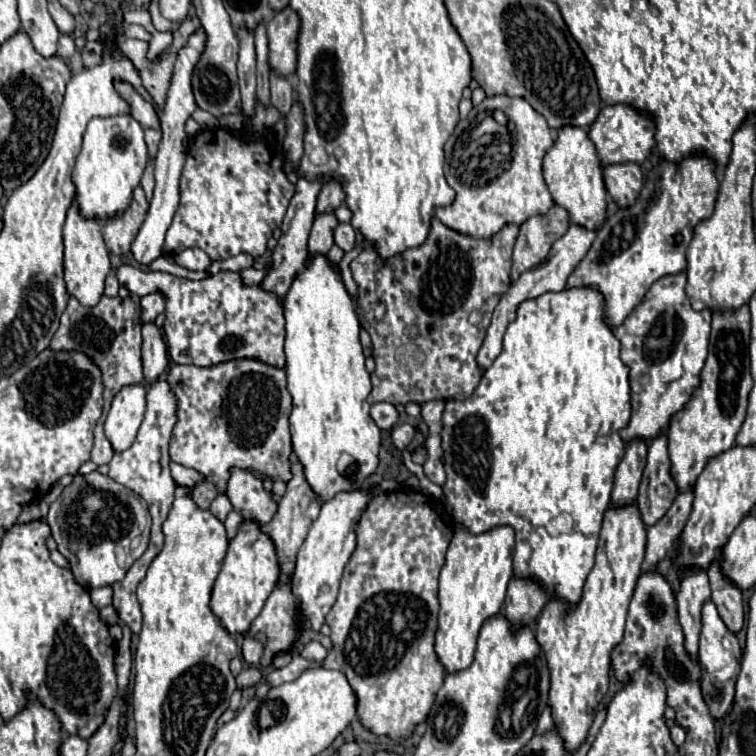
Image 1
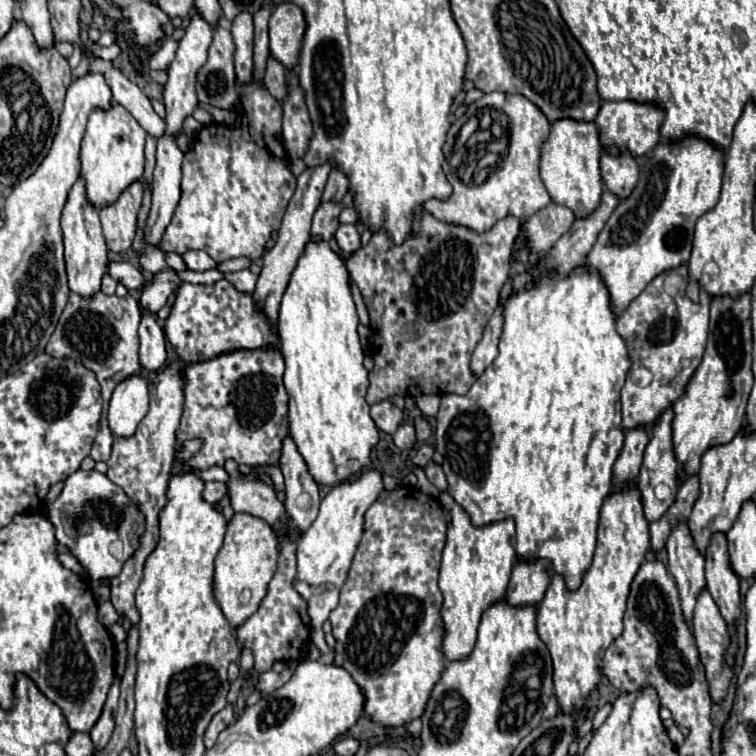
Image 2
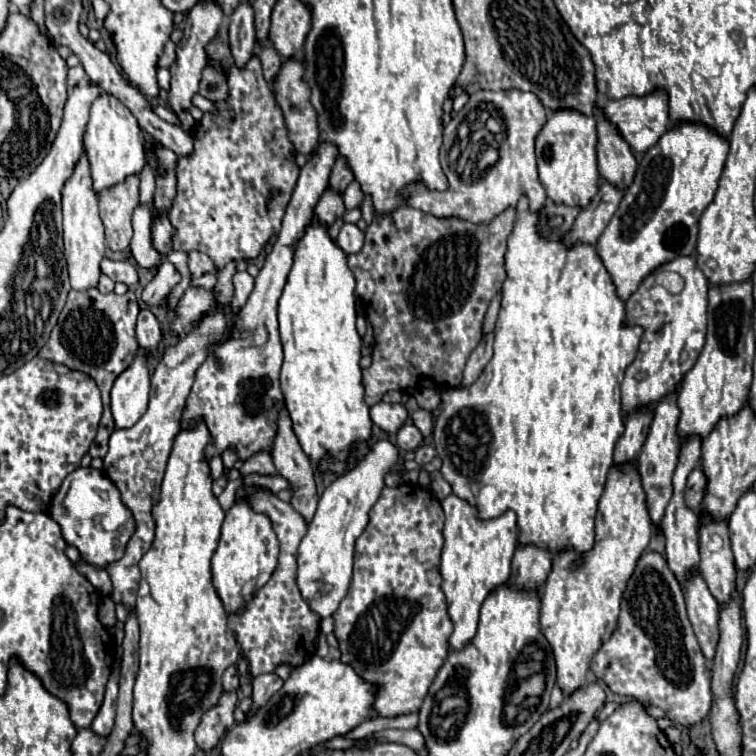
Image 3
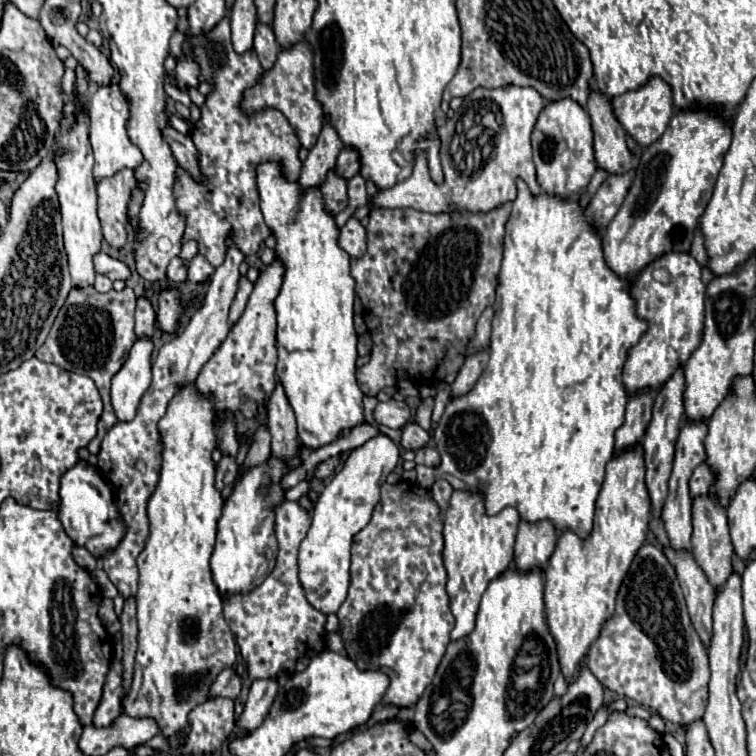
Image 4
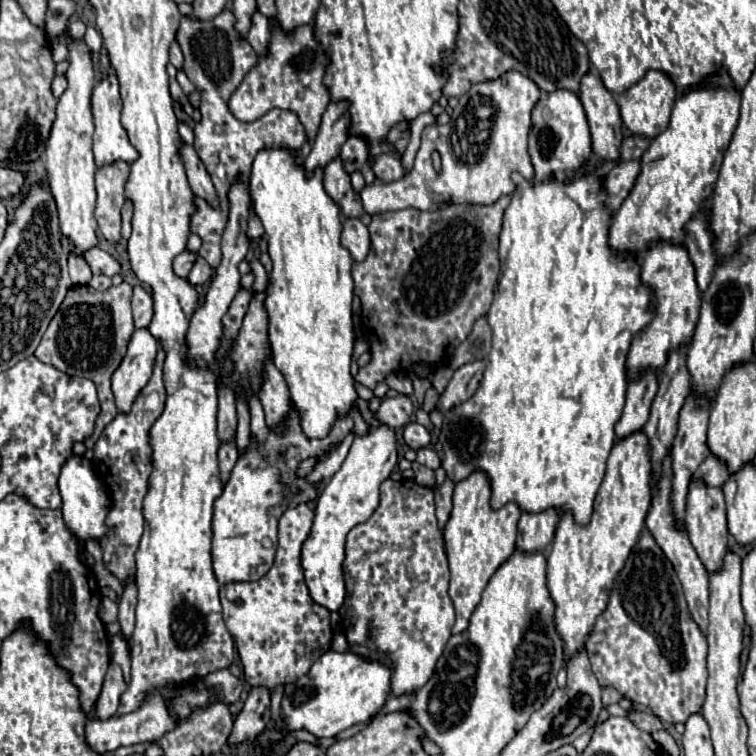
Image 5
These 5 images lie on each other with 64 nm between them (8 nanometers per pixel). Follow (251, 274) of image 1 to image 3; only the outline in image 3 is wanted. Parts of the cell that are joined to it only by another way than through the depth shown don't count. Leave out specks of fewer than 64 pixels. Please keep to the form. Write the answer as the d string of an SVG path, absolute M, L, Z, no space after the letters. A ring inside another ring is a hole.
M236 272L236 276L232 276L232 284L234 284L234 304L232 306L234 306L234 312L238 312L254 288L254 278L248 272Z

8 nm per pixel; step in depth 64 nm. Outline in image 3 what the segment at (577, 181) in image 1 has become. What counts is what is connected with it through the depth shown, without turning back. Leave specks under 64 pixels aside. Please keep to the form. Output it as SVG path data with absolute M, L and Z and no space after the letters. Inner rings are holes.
M558 110L548 118L536 138L538 174L548 198L552 198L556 204L578 208L586 208L592 202L592 196L596 196L600 186L600 174L596 166L596 144L598 132L594 116L584 116L576 110Z

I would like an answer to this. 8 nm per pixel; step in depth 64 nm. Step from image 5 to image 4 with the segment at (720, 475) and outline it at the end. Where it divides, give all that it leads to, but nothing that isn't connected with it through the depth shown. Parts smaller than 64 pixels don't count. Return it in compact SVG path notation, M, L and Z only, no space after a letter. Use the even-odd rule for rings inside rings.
M700 464L696 468L696 472L692 474L692 478L690 478L690 496L692 496L692 500L698 498L698 496L708 494L712 486L714 486L712 470L708 468L708 464Z

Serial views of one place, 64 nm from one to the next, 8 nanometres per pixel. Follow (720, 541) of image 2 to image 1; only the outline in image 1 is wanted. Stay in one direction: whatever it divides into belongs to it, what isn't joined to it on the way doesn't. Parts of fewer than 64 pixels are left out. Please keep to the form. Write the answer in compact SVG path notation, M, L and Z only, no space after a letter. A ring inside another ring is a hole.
M712 562L708 568L708 578L712 586L712 602L716 604L720 618L732 634L738 634L744 626L742 592L720 574L720 562Z

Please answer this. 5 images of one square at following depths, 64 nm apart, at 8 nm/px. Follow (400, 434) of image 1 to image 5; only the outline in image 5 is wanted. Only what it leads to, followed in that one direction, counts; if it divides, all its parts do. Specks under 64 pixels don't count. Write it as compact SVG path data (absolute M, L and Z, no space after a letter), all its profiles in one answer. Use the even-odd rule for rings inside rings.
M410 422L410 424L404 426L404 442L406 442L406 446L410 446L412 450L420 450L420 448L428 446L430 440L432 440L432 438L430 438L430 432L428 432L422 424Z

